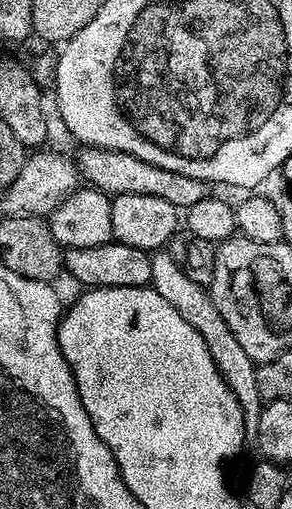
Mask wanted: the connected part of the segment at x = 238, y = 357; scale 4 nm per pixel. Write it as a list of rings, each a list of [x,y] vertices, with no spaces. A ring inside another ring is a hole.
[[[166,251],[155,252],[151,256],[150,262],[152,263],[150,285],[157,293],[164,295],[164,299],[168,299],[168,303],[172,303],[172,307],[176,307],[176,311],[180,311],[180,315],[184,315],[184,319],[188,319],[188,323],[192,323],[192,327],[196,327],[196,331],[200,331],[200,335],[204,335],[204,343],[208,343],[208,351],[212,355],[220,375],[226,381],[226,386],[230,388],[232,395],[236,395],[236,399],[240,403],[242,415],[246,419],[246,433],[253,435],[264,404],[260,395],[260,387],[256,387],[254,361],[248,359],[248,354],[241,349],[240,343],[236,343],[236,335],[232,335],[228,323],[224,323],[224,315],[220,315],[220,311],[216,311],[216,303],[212,303],[207,286],[188,279],[181,264],[175,258],[173,261]]]

